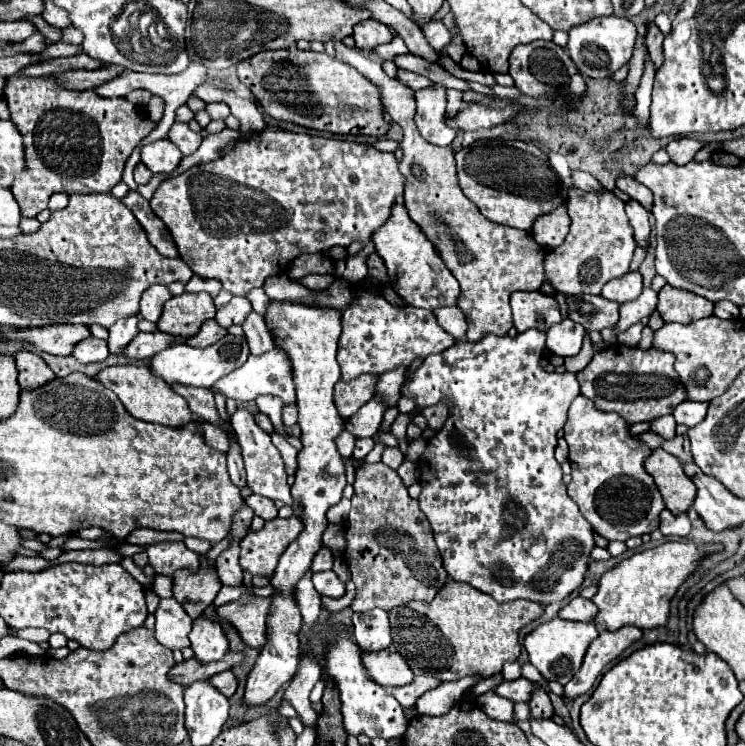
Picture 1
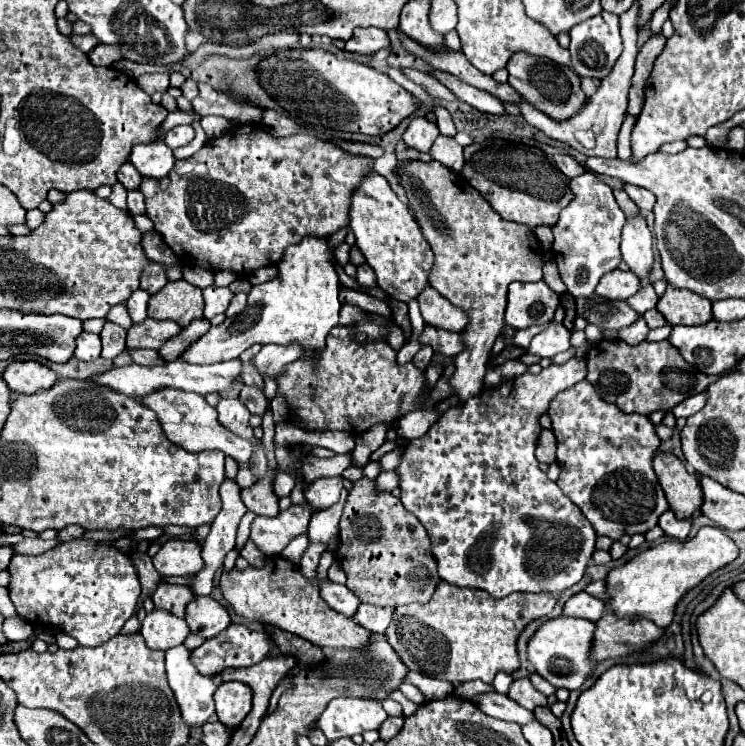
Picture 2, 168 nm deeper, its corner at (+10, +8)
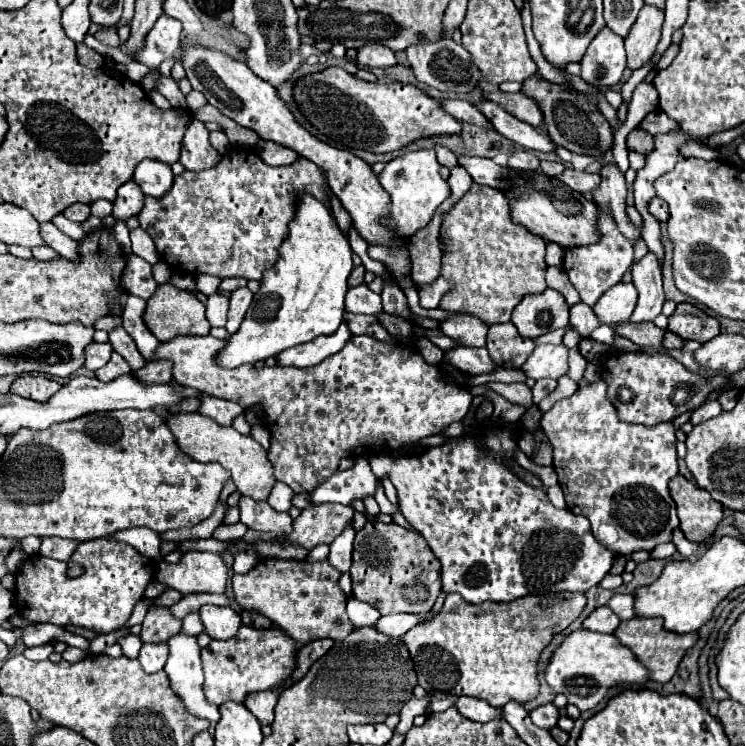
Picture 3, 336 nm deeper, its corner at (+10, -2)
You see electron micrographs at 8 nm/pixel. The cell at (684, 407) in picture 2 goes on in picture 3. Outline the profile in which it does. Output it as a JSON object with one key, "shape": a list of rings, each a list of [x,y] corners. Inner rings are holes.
{"shape":[[[716,400],[706,402],[706,404],[702,404],[700,408],[696,408],[696,410],[692,412],[692,416],[690,416],[690,424],[700,424],[700,422],[712,418],[712,416],[718,416],[720,412],[722,412],[722,408],[720,408],[720,404],[718,404]]]}

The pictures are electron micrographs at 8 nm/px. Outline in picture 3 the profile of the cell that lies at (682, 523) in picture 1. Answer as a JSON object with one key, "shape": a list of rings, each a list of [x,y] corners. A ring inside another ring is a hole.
{"shape":[[[676,528],[676,530],[672,532],[672,544],[678,548],[678,552],[680,552],[684,558],[690,558],[690,556],[694,556],[694,554],[698,552],[698,544],[686,540],[680,528]]]}

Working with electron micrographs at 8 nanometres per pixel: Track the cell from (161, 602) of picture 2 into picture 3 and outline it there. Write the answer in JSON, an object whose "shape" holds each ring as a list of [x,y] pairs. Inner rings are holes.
{"shape":[[[152,606],[142,622],[142,642],[164,642],[182,630],[182,620],[176,620],[166,606]]]}

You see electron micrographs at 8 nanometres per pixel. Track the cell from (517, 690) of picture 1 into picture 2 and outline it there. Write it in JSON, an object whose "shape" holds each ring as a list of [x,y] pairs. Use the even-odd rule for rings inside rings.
{"shape":[[[516,680],[514,684],[512,684],[512,690],[508,692],[508,696],[514,700],[514,702],[518,702],[522,708],[526,708],[526,710],[530,710],[530,712],[534,712],[534,708],[538,708],[538,706],[548,706],[548,700],[546,700],[546,696],[542,694],[542,692],[538,692],[534,686],[532,686],[532,682],[530,680]]]}

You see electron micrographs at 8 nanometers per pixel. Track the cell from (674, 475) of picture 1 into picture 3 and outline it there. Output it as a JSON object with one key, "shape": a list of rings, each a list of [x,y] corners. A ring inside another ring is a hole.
{"shape":[[[678,474],[670,482],[670,494],[676,502],[684,536],[692,542],[704,542],[710,538],[722,520],[722,506],[712,500],[710,492]]]}

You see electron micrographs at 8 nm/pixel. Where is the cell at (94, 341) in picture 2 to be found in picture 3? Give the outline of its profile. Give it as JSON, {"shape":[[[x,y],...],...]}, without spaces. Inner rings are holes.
{"shape":[[[92,342],[88,346],[88,350],[84,350],[84,368],[88,370],[98,370],[102,368],[108,360],[110,360],[110,354],[112,354],[112,346],[110,342],[106,344],[98,344],[98,342]]]}

